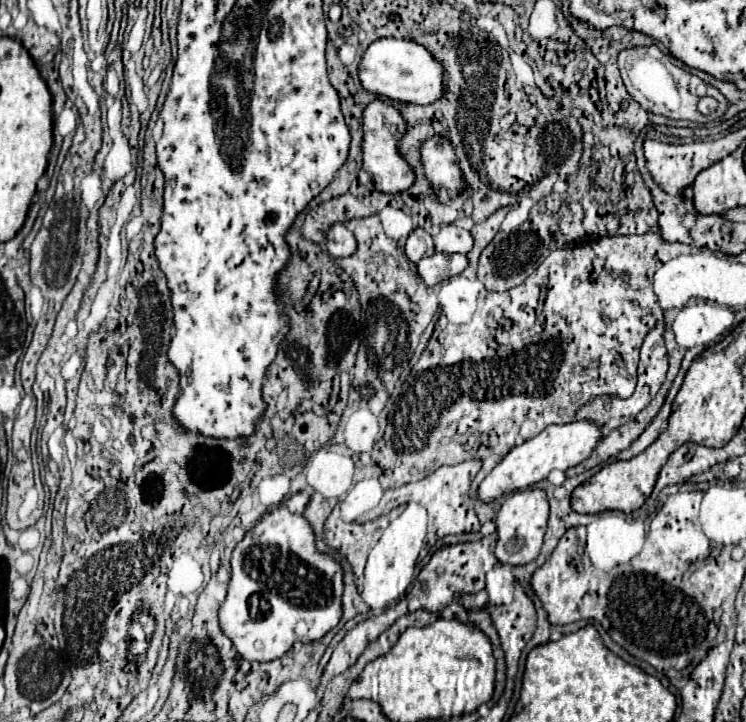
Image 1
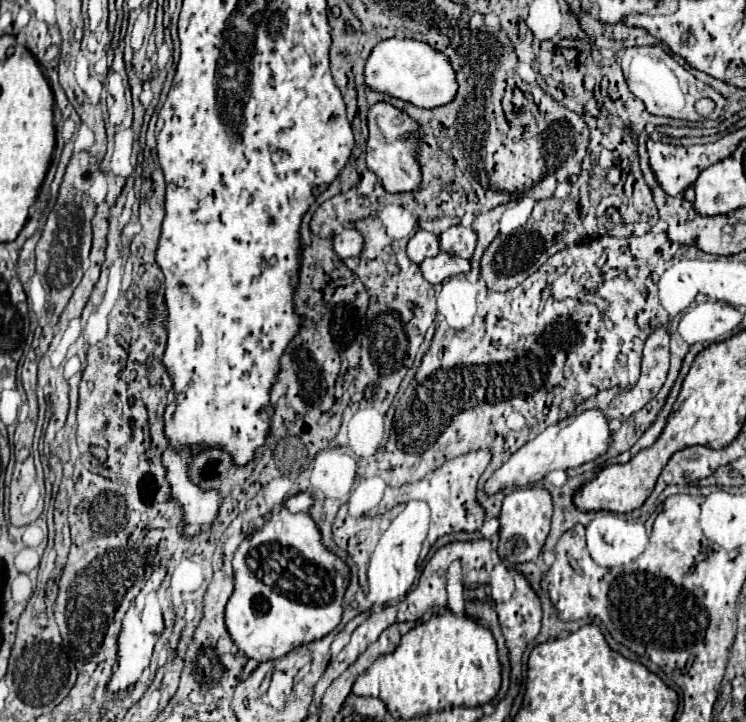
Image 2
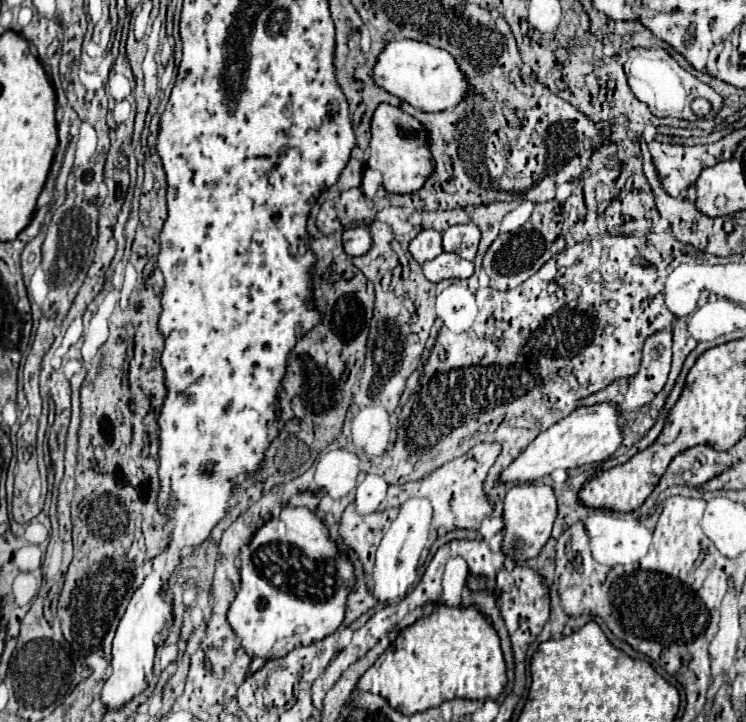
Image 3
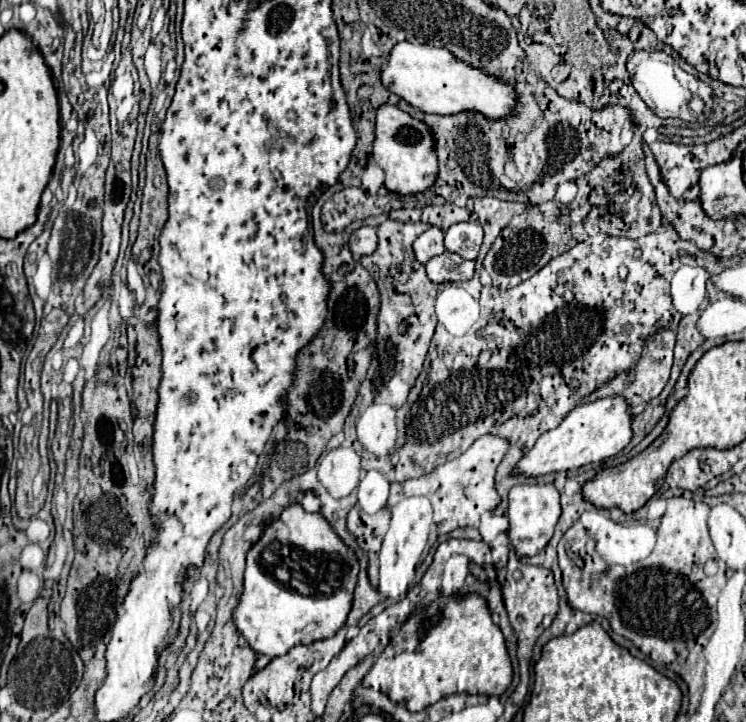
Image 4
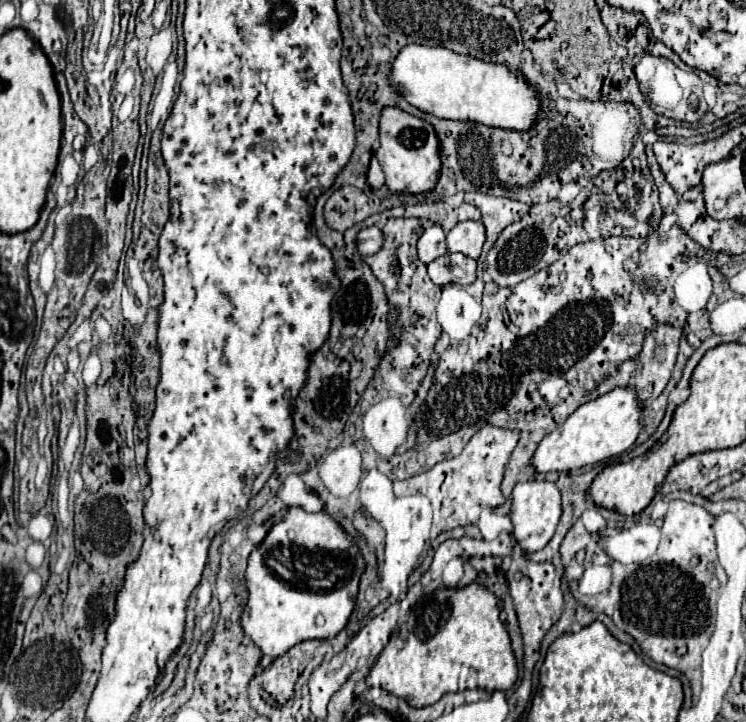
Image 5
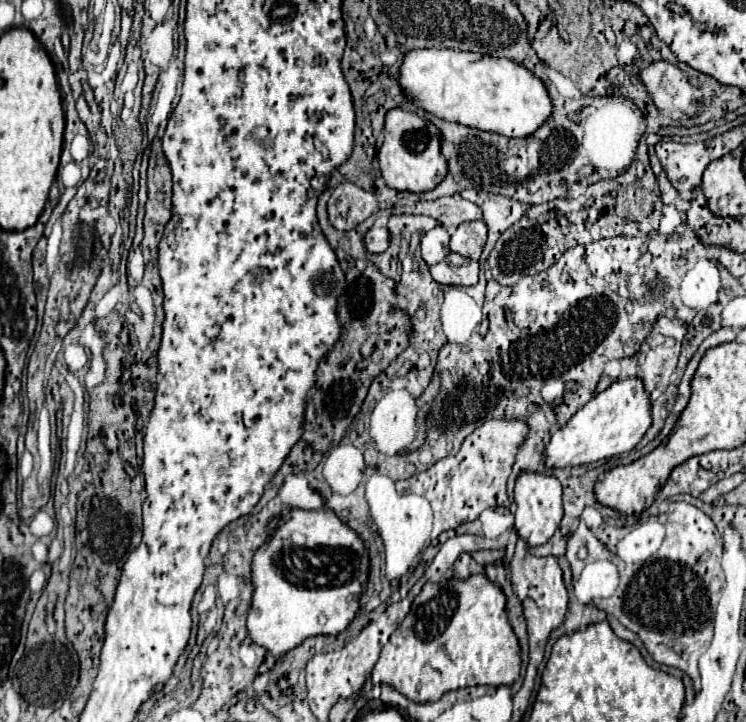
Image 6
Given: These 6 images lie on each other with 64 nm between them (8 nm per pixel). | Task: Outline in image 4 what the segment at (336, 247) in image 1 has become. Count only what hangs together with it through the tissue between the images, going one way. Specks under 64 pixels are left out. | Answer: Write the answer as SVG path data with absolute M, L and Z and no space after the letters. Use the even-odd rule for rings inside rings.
M370 226L358 228L356 232L350 234L350 240L348 240L348 246L350 246L354 258L372 254L376 250L376 244L378 244L378 236L376 236L376 230Z

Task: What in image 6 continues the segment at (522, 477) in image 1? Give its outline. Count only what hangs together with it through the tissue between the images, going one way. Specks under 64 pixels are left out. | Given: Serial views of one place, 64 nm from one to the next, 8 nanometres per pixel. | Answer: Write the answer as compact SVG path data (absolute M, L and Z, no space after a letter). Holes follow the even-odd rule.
M636 378L614 382L610 388L594 396L582 406L560 430L552 434L544 448L544 466L550 468L572 468L582 464L594 464L598 460L630 452L644 436L652 422L650 396Z

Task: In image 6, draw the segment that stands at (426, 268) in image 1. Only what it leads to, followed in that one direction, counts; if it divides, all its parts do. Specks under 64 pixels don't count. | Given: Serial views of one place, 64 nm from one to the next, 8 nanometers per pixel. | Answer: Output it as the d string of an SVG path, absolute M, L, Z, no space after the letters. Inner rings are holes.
M450 252L442 262L430 266L430 274L438 284L474 286L478 282L478 262Z

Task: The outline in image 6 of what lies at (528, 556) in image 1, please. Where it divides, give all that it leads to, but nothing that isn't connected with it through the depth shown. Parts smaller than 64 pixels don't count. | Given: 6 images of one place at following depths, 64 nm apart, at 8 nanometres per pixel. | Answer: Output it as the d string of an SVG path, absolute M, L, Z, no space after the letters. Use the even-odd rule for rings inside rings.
M524 472L524 474L520 474L520 480L516 480L514 502L516 502L514 526L516 526L518 536L530 548L548 542L562 520L562 486L560 486L560 482L548 474Z

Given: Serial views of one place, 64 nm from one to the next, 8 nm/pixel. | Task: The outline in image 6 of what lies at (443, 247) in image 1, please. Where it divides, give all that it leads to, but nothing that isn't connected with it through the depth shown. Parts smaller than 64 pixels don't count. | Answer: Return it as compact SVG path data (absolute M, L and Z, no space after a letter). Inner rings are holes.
M482 220L460 224L450 236L450 250L464 258L478 260L486 244L486 224Z

